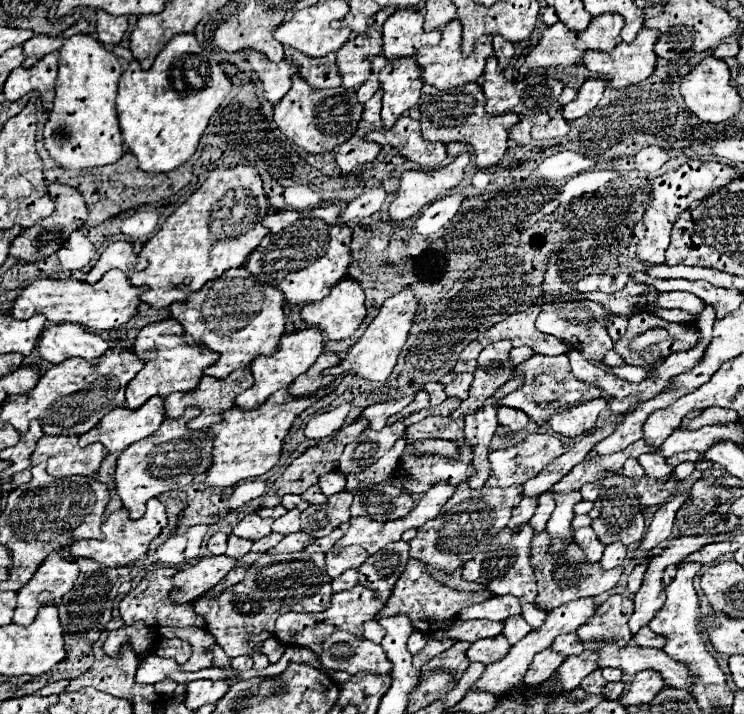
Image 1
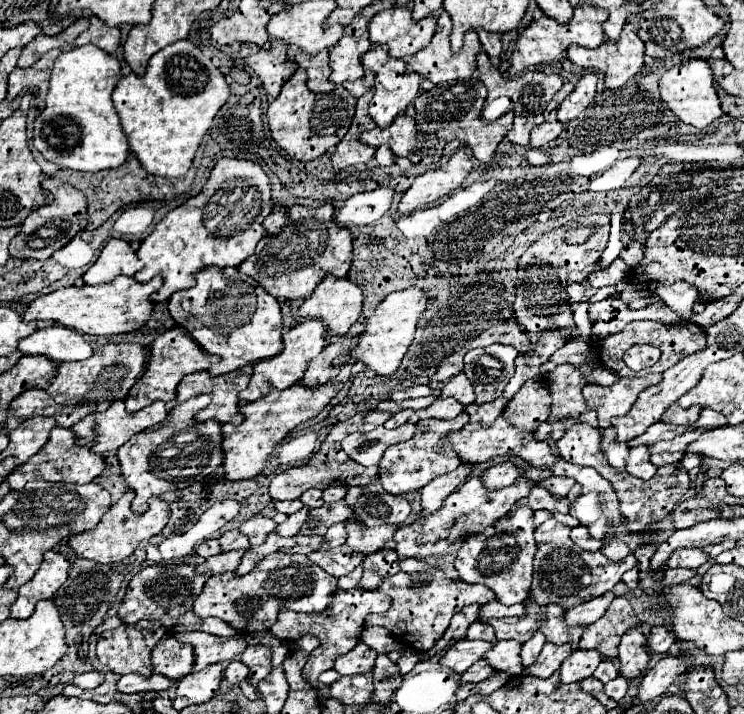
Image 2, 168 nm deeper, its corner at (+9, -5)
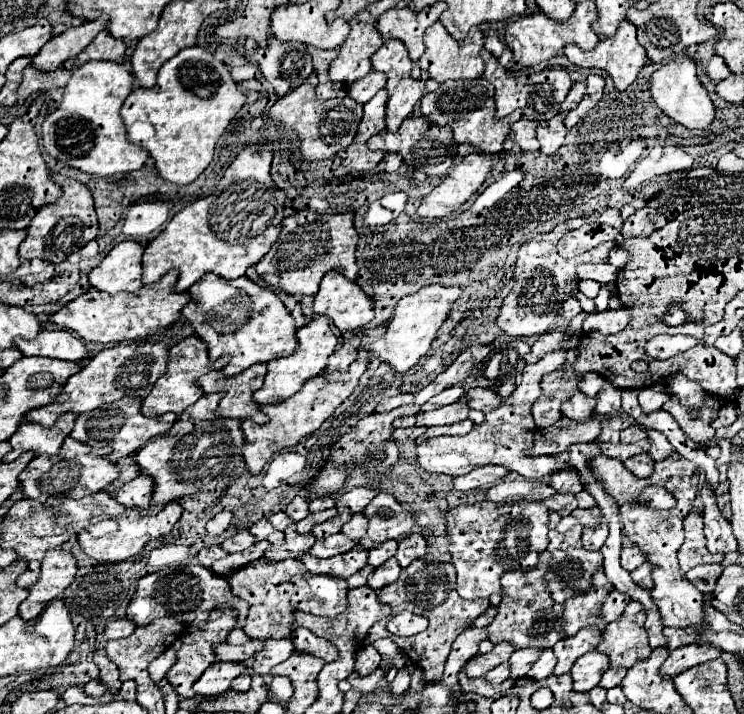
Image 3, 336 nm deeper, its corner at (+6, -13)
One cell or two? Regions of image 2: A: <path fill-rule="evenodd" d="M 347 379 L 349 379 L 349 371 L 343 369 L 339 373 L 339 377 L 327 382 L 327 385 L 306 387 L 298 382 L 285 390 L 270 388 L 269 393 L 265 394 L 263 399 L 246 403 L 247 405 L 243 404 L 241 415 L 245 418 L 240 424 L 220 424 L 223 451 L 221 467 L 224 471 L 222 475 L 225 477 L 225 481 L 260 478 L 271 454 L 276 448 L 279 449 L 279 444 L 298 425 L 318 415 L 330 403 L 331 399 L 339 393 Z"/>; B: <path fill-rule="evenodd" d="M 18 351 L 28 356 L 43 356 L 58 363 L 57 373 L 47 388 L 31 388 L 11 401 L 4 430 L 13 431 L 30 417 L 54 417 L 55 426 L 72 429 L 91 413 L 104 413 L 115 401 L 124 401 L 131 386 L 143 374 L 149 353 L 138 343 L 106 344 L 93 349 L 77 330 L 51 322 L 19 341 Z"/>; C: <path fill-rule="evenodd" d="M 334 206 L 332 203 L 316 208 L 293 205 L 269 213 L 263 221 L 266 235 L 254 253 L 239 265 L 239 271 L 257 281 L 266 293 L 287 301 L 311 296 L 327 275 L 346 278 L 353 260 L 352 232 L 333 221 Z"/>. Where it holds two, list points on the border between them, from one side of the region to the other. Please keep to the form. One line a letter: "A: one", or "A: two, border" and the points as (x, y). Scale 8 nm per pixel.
A: one
B: two, border (94, 349), (88, 358), (65, 361), (58, 364)
C: one

